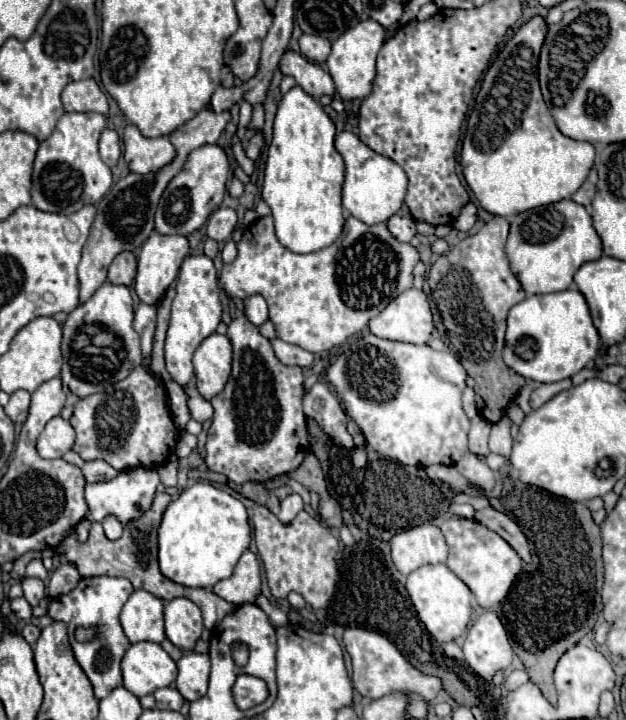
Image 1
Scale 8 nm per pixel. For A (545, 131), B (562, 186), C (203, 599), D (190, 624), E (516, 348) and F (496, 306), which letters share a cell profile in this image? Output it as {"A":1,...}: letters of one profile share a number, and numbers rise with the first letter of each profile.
{"A":1,"B":1,"C":2,"D":3,"E":4,"F":5}

